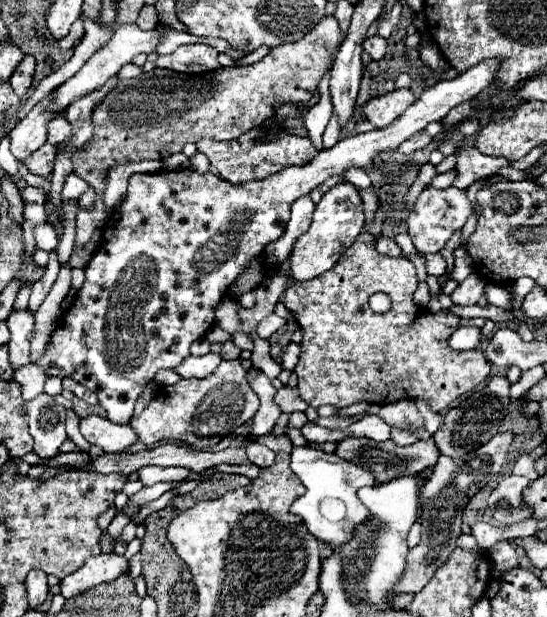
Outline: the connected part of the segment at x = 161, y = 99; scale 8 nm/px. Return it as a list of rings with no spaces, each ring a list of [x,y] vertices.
[[[325,17],[321,19],[303,39],[287,45],[275,47],[265,59],[261,59],[255,65],[247,67],[225,67],[215,73],[205,75],[183,75],[173,73],[165,69],[153,69],[149,73],[143,73],[141,77],[119,81],[109,95],[95,105],[93,109],[93,137],[85,145],[85,149],[79,149],[73,155],[73,171],[83,177],[95,190],[97,198],[91,209],[91,213],[77,213],[77,235],[75,235],[75,247],[83,247],[93,231],[103,225],[109,217],[109,211],[104,204],[103,191],[105,191],[105,175],[115,165],[127,165],[137,163],[145,159],[157,159],[163,161],[171,153],[179,153],[185,143],[195,143],[197,139],[215,139],[215,141],[229,141],[237,139],[243,133],[251,131],[253,127],[261,125],[265,119],[275,115],[275,111],[285,103],[307,103],[313,93],[317,91],[317,83],[327,71],[327,65],[331,61],[333,49],[337,49],[341,39],[341,31],[337,25],[337,19]]]

